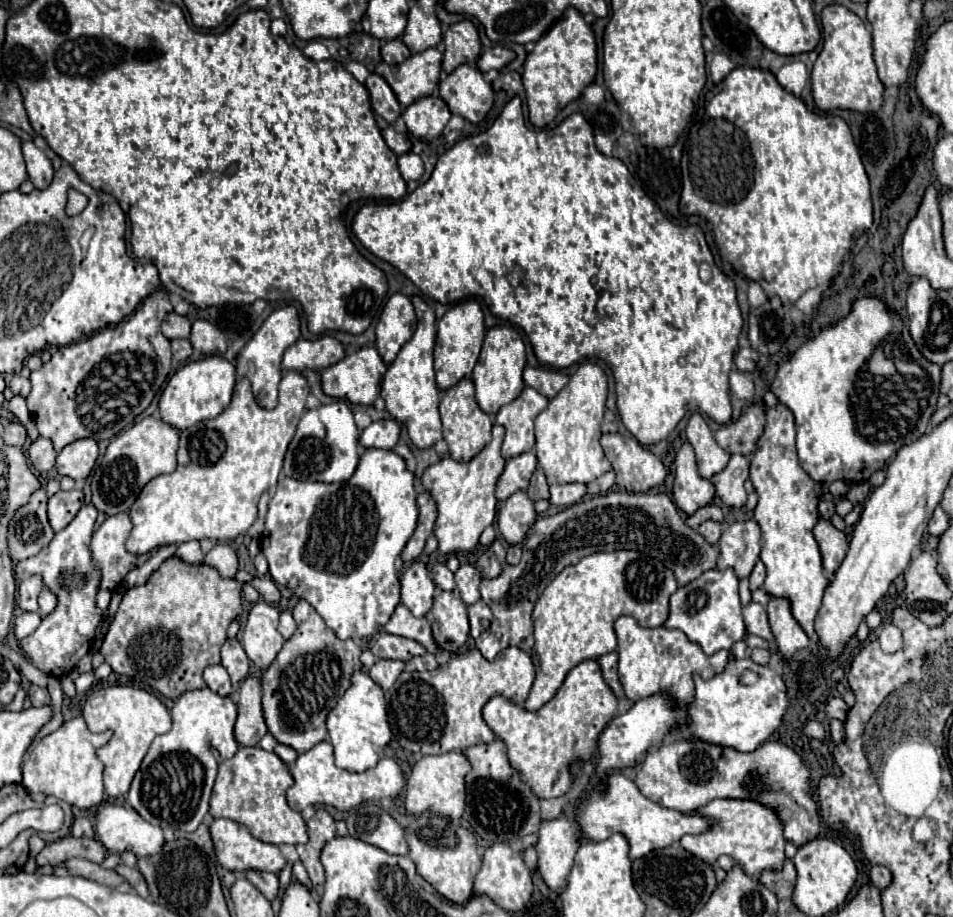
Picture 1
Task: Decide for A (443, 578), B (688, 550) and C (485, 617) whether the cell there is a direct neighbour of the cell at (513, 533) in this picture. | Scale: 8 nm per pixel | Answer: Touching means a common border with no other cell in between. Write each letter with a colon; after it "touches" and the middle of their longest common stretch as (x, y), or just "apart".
A: apart
B: touches (528, 530)
C: apart

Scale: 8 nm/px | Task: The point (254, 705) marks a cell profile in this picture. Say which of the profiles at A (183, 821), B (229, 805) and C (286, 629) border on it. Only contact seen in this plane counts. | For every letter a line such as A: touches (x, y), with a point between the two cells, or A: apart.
A: touches (235, 723)
B: touches (249, 745)
C: apart

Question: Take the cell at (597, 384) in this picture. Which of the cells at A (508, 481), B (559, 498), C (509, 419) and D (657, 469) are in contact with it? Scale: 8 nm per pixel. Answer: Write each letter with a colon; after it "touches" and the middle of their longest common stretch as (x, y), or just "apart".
A: touches (536, 457)
B: touches (569, 482)
C: touches (534, 424)
D: touches (604, 452)

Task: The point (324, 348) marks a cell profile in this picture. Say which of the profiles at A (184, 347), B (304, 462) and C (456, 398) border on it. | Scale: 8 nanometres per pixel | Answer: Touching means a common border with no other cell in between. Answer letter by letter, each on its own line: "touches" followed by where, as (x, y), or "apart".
A: apart
B: apart
C: apart

